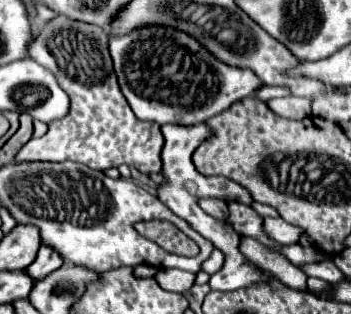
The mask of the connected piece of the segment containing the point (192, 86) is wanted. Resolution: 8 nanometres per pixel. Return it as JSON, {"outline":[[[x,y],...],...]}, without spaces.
{"outline":[[[147,27],[147,31],[133,31],[131,35],[123,35],[123,39],[111,37],[109,47],[121,91],[133,113],[159,125],[203,123],[261,87],[251,69],[227,67],[195,43],[195,39],[179,31],[167,31],[167,27]]]}

